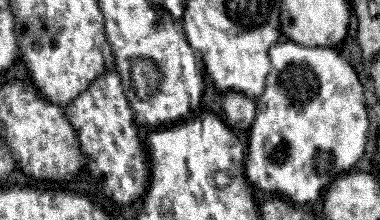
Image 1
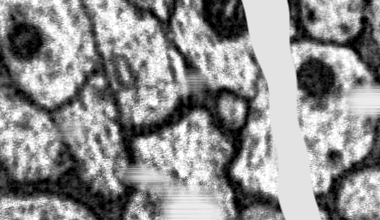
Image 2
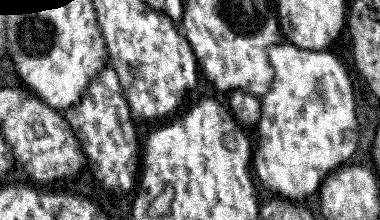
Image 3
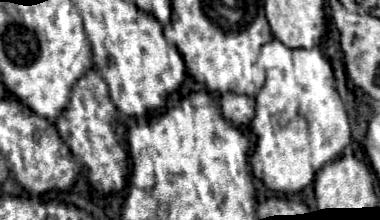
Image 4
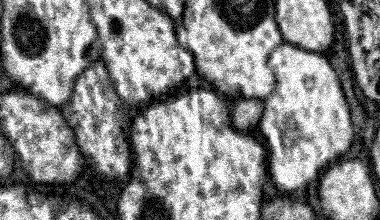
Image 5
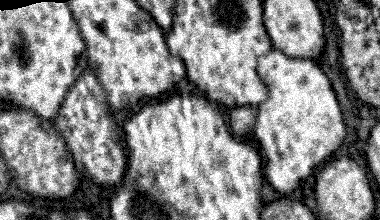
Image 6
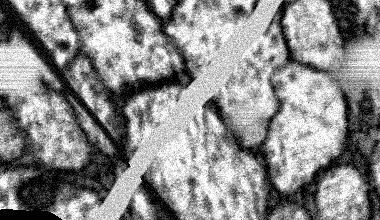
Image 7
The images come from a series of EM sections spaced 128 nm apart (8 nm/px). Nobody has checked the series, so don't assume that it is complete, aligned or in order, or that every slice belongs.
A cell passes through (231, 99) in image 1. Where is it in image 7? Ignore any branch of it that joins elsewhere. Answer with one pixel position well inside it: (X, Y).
(253, 135)

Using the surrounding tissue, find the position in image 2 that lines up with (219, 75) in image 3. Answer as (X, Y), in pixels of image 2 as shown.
(211, 77)

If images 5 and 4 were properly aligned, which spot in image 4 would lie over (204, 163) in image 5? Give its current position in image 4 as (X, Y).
(198, 164)

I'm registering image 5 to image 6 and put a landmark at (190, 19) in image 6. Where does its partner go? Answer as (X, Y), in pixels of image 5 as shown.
(201, 11)

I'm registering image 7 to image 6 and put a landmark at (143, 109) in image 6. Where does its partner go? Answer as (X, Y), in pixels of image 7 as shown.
(146, 97)

